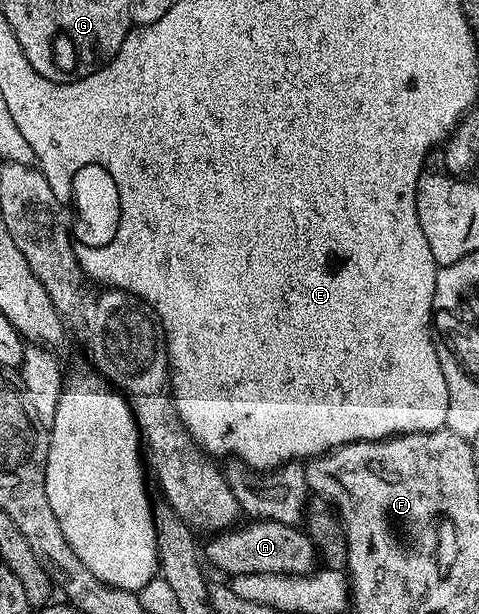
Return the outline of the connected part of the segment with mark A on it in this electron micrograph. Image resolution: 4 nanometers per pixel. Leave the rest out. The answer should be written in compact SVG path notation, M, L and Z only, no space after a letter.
M251 519L246 523L215 532L207 539L210 541L204 544L204 560L209 567L211 564L216 571L227 572L227 577L230 578L240 574L300 574L307 576L319 567L318 548L301 527L271 520Z

